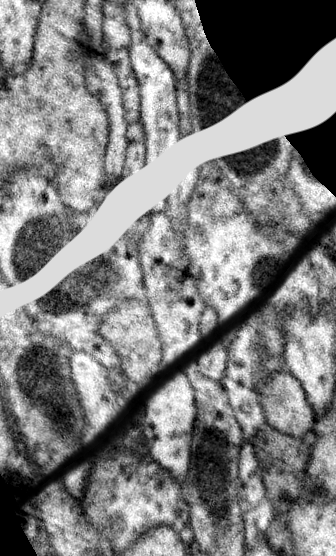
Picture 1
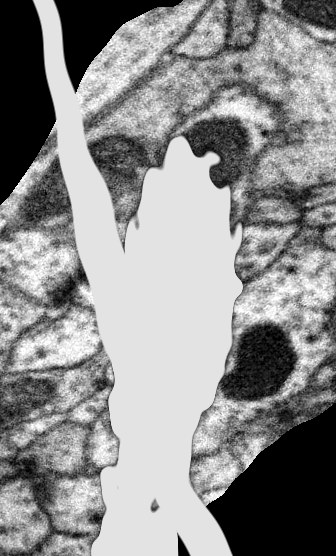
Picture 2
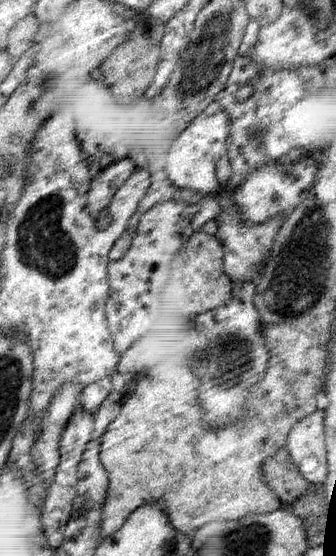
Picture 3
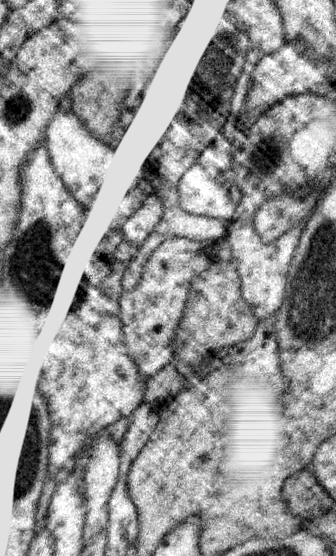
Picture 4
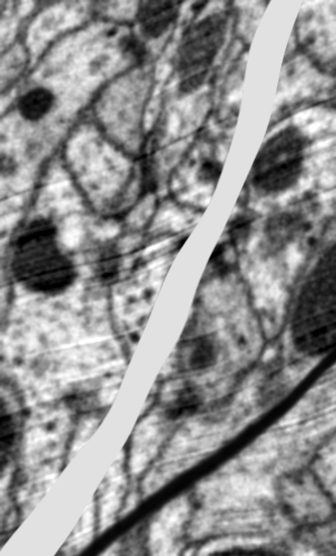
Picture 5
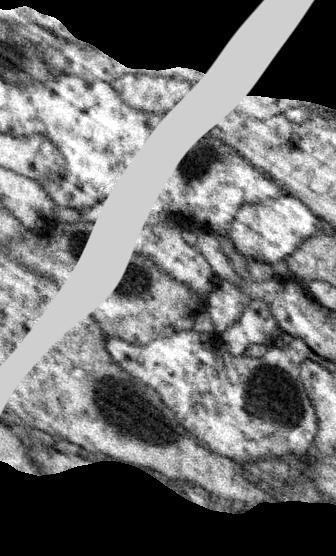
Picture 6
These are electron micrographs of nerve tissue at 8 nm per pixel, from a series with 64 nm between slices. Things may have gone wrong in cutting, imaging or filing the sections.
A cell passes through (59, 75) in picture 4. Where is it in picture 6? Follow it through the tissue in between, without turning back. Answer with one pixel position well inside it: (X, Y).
(308, 159)

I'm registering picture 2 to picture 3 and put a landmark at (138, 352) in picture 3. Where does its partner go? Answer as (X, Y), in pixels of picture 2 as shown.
(272, 215)

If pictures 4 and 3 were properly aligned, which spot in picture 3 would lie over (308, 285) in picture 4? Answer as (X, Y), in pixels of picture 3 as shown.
(291, 263)

